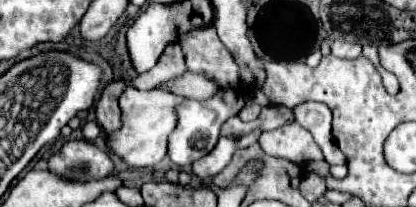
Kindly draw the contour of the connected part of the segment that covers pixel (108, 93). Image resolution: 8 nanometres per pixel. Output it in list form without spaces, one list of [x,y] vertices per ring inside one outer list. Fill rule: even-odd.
[[[118,80],[118,82],[112,82],[104,88],[102,92],[102,98],[96,106],[96,118],[98,118],[98,124],[104,128],[104,132],[110,136],[114,134],[120,126],[122,126],[121,112],[118,105],[118,96],[122,94],[124,90],[124,82]]]

